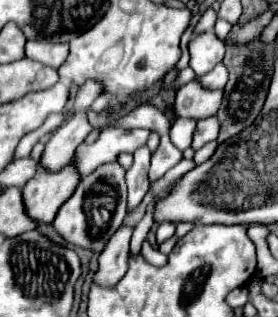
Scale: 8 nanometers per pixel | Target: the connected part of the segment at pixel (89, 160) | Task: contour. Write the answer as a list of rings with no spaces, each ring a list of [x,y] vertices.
[[[105,129],[99,133],[99,139],[93,145],[81,143],[75,151],[75,165],[81,175],[87,175],[101,163],[115,161],[119,153],[129,151],[135,153],[139,147],[147,145],[149,131],[147,129]]]

